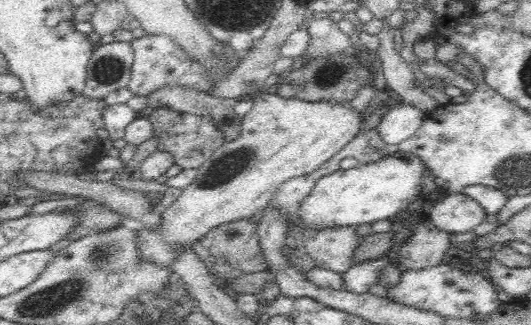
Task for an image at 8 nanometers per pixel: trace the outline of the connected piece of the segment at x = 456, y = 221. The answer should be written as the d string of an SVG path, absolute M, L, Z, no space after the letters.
M446 194L444 200L425 206L425 213L433 226L458 234L473 231L486 218L486 211L476 199L462 194Z

